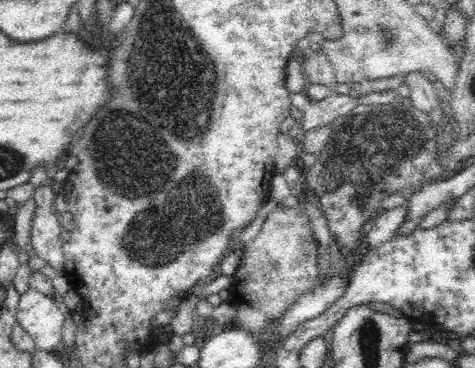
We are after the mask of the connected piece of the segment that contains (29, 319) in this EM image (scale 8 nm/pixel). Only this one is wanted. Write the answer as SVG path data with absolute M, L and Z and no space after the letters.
M30 288L20 296L16 321L31 335L36 349L56 352L65 317L53 298Z

